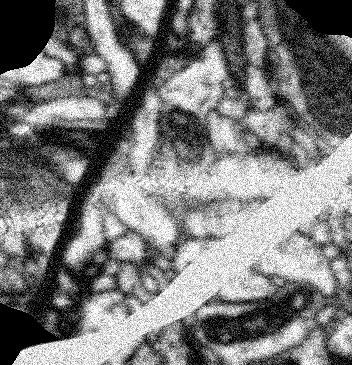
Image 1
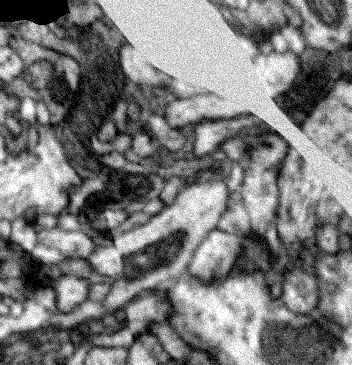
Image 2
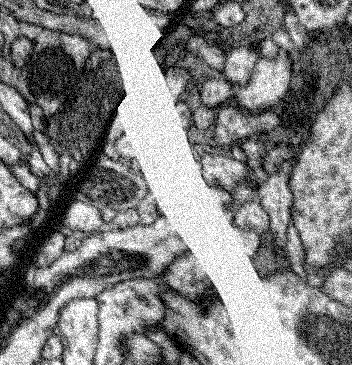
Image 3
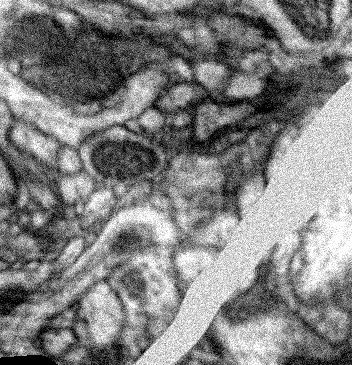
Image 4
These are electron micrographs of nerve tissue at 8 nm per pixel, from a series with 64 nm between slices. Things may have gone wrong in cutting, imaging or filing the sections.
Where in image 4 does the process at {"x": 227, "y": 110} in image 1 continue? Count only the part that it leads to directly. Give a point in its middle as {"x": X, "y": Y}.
{"x": 225, "y": 233}

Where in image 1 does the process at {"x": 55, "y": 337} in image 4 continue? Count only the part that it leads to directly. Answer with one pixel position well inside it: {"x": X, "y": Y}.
{"x": 345, "y": 340}

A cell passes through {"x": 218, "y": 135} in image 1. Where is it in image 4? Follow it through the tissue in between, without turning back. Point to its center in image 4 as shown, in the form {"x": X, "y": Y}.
{"x": 200, "y": 264}

